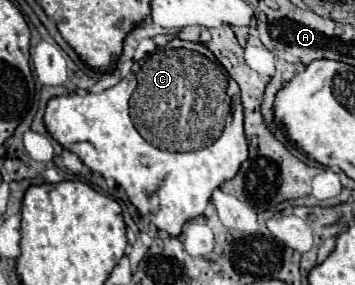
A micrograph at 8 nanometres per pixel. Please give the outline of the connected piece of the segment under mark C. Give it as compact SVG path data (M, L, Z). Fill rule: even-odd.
M174 38L164 48L166 50L155 50L145 60L141 70L137 72L137 78L135 72L129 72L119 84L99 94L87 91L80 94L78 89L67 96L51 98L43 120L47 132L65 150L77 154L89 170L101 174L103 178L113 178L127 192L129 200L137 206L141 216L145 216L153 226L157 226L157 230L165 230L171 236L179 236L187 220L205 212L213 190L237 174L241 162L247 158L247 140L241 101L233 104L231 98L239 99L239 86L228 76L212 52L204 44L179 38Z

